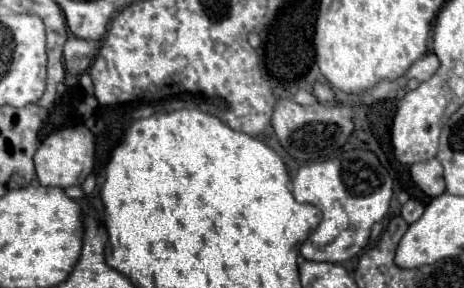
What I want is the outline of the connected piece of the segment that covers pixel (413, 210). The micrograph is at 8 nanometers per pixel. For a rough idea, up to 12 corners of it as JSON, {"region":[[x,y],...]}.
{"region":[[417,200],[401,208],[407,224],[415,222],[423,214],[423,206]]}

